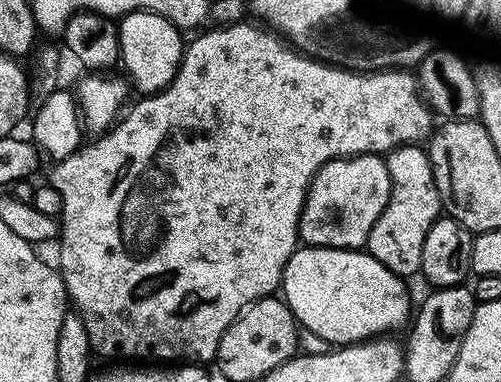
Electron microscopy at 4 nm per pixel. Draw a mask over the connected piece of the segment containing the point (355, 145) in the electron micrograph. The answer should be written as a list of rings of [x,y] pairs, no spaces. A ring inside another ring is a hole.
[[[241,21],[238,25],[198,32],[198,37],[184,46],[181,65],[167,88],[137,99],[141,101],[134,103],[129,114],[126,112],[90,145],[82,144],[70,157],[60,158],[47,177],[48,184],[59,191],[65,204],[63,239],[65,237],[69,246],[65,249],[65,262],[59,265],[59,272],[65,280],[65,291],[72,308],[81,314],[83,327],[87,327],[89,347],[96,356],[98,353],[101,357],[158,357],[161,363],[173,363],[178,359],[212,362],[227,326],[252,301],[278,292],[285,265],[299,245],[305,196],[309,194],[309,185],[321,166],[336,157],[361,157],[365,153],[387,155],[400,145],[424,142],[435,128],[434,114],[421,98],[417,78],[412,72],[342,69],[318,61],[316,57],[307,57],[286,44],[278,34],[260,24],[252,24]]]

